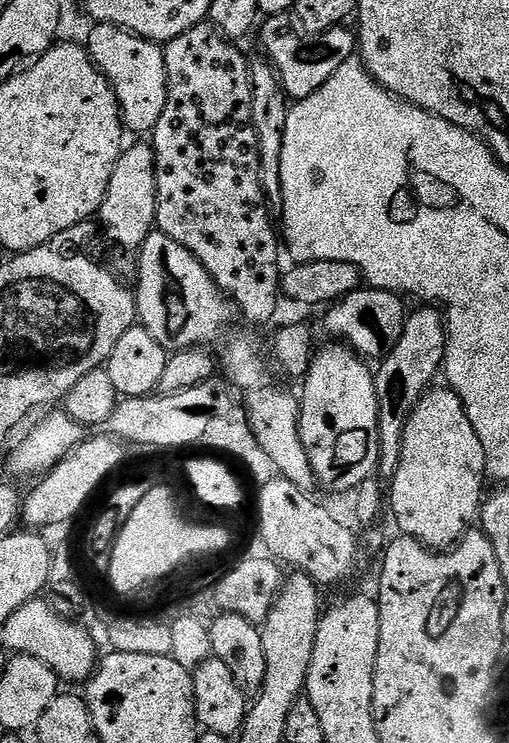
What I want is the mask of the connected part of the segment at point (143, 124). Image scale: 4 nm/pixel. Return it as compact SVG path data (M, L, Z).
M93 23L88 32L86 47L97 70L108 79L120 107L120 118L129 133L151 133L162 118L168 97L166 58L164 49L157 41L147 40L113 24Z

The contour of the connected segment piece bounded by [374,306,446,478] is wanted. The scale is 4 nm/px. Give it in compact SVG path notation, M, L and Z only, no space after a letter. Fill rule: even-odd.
M420 306L417 312L407 313L402 338L398 338L398 346L394 346L394 350L390 350L375 369L380 443L378 472L381 477L390 478L398 470L406 422L417 402L424 397L429 388L433 387L435 380L432 379L441 371L444 363L445 339L446 321L441 309L436 306Z

